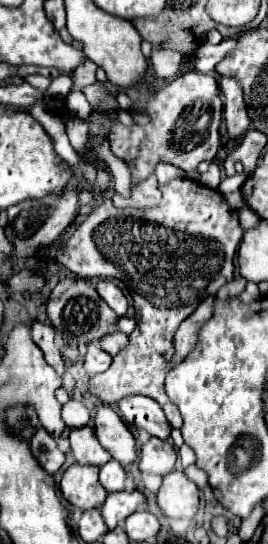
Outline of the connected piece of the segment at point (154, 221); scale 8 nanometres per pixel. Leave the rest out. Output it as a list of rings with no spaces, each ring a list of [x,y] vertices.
[[[190,178],[174,180],[160,188],[164,198],[162,204],[154,210],[116,210],[112,200],[102,200],[90,212],[90,216],[72,230],[66,246],[58,246],[54,258],[82,278],[118,278],[130,290],[134,298],[134,308],[140,310],[136,316],[136,330],[130,334],[130,348],[122,350],[114,356],[108,370],[93,376],[88,383],[90,394],[106,405],[117,404],[121,399],[134,394],[150,396],[156,400],[172,428],[182,426],[182,418],[178,408],[170,402],[164,390],[164,378],[172,364],[174,356],[174,334],[182,320],[186,320],[196,306],[206,298],[214,296],[220,286],[234,278],[234,254],[242,240],[242,226],[238,218],[238,210],[230,208],[224,196],[218,190],[210,190],[200,182]]]

